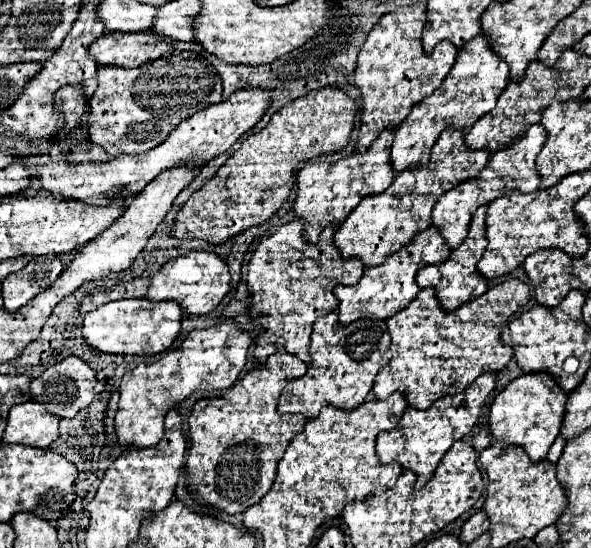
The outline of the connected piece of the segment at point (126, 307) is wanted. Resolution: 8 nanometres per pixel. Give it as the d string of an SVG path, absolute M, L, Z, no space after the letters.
M116 300L84 316L84 340L98 352L104 354L132 354L132 356L154 356L168 350L180 334L182 310L178 304L150 304L142 300Z

